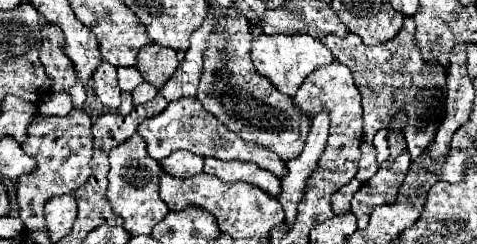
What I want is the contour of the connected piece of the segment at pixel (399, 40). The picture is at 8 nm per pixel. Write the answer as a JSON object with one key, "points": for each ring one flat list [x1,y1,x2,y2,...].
{"points":[[405,16,402,30,388,42,380,46,366,46,358,34,348,32,348,36,324,36,324,46,332,56,346,64,352,70,354,84,362,94,364,108,364,140,372,142,374,134,382,128,388,128,388,122,398,112,406,112,406,142,410,158,416,160,438,131,437,120,446,110,446,68,444,66,426,66,418,50,414,50,414,20]]}

